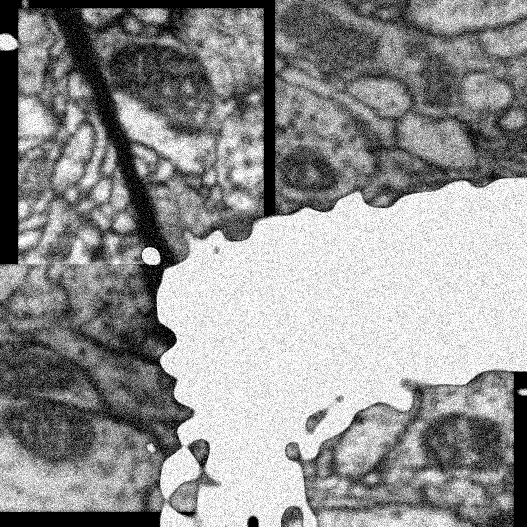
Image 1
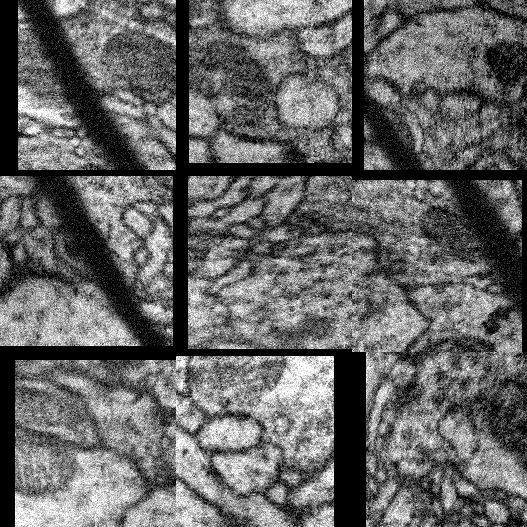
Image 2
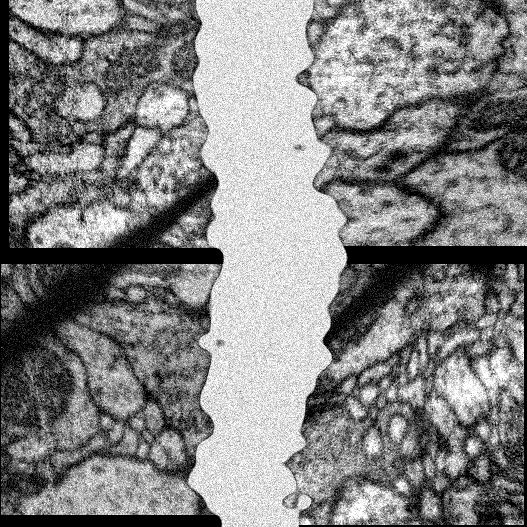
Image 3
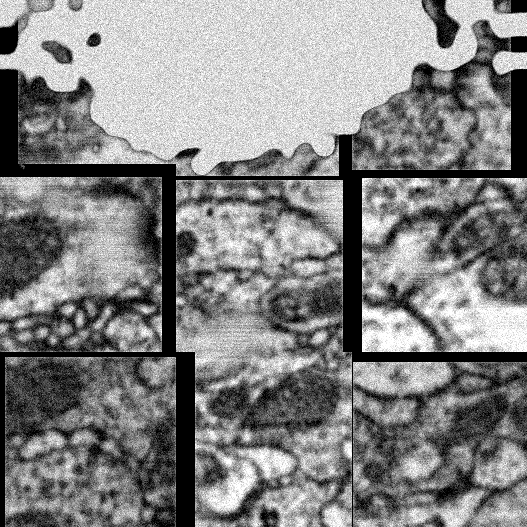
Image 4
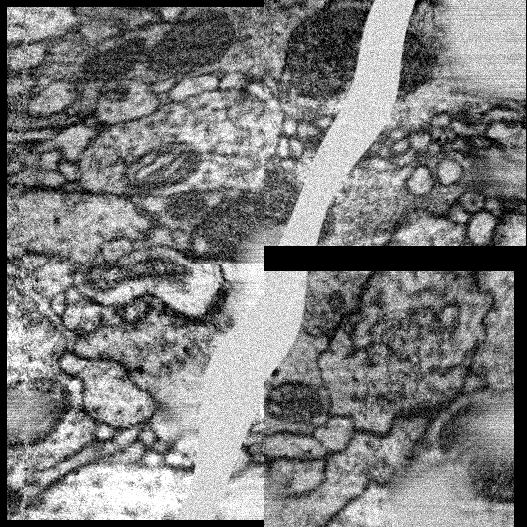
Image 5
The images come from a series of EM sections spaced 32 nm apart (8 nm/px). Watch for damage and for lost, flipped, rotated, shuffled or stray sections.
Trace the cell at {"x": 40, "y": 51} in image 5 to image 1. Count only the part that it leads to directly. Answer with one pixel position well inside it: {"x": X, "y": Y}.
{"x": 514, "y": 41}

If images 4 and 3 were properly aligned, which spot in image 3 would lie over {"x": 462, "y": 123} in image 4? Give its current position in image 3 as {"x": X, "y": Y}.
{"x": 494, "y": 28}

